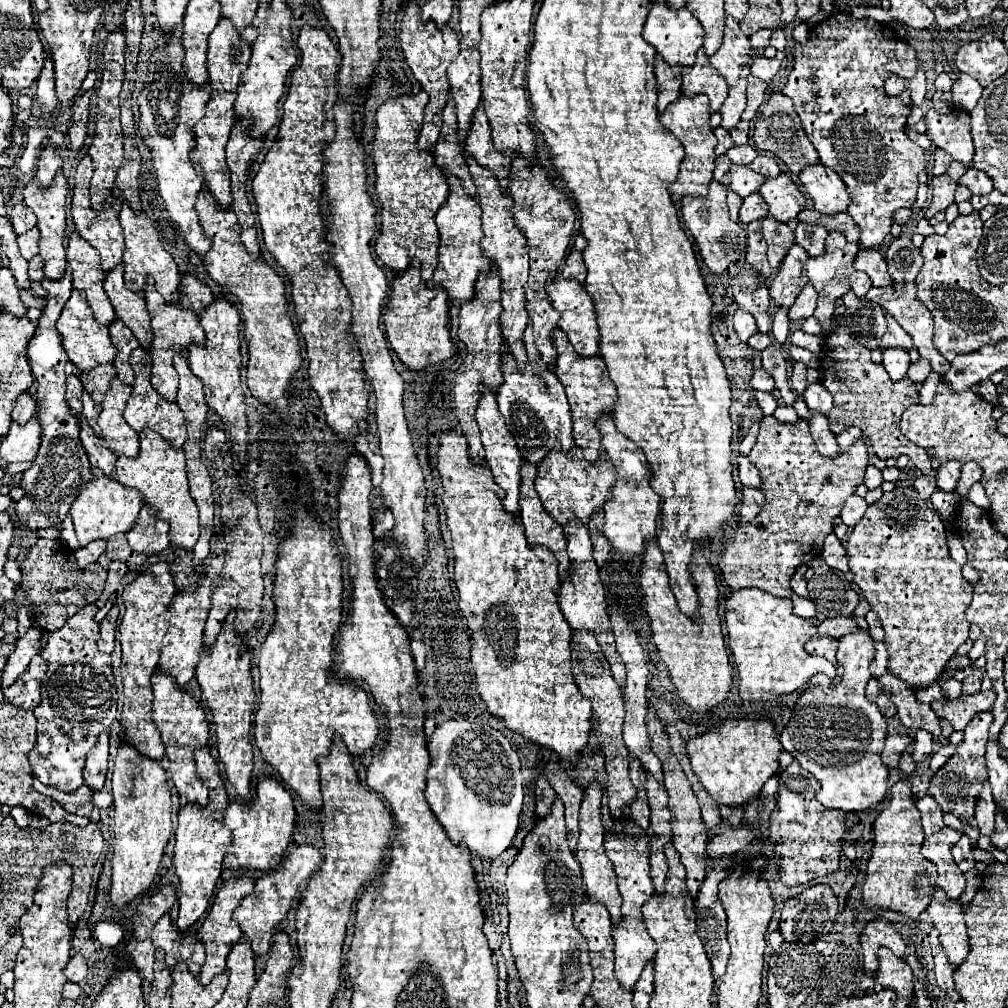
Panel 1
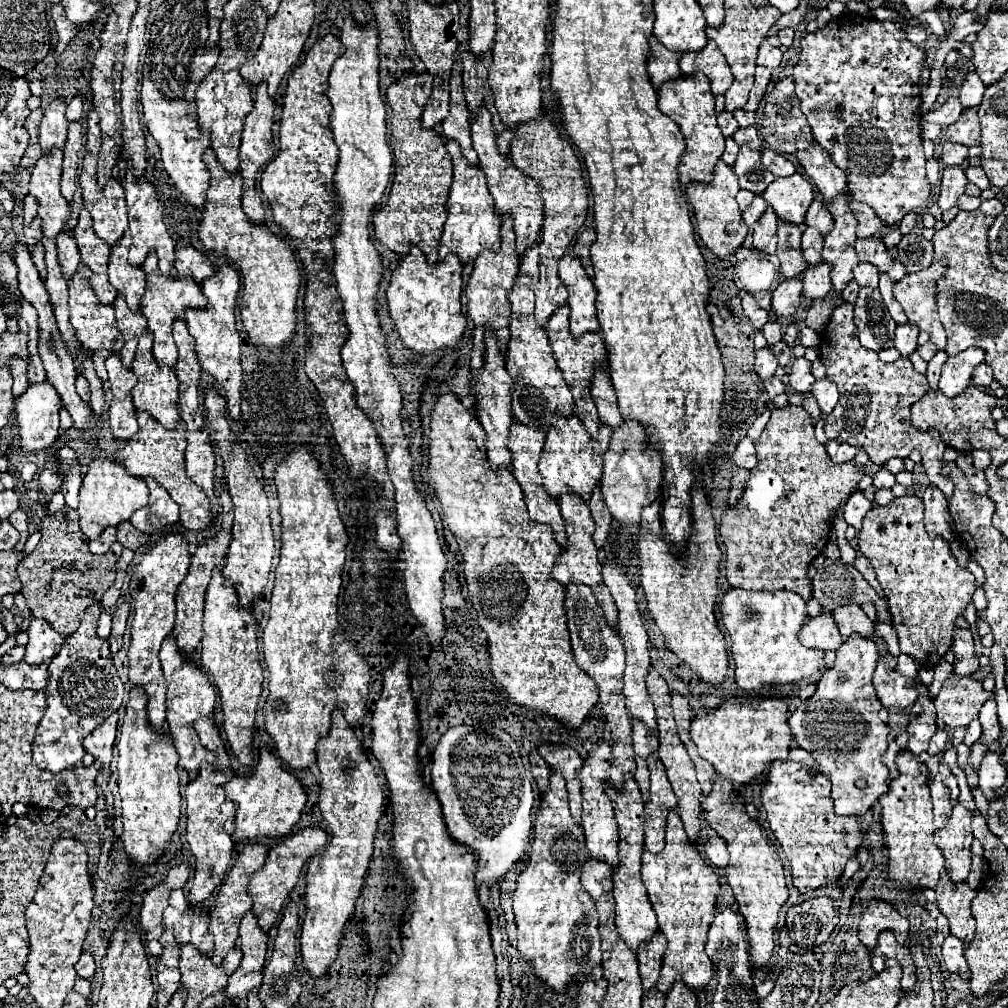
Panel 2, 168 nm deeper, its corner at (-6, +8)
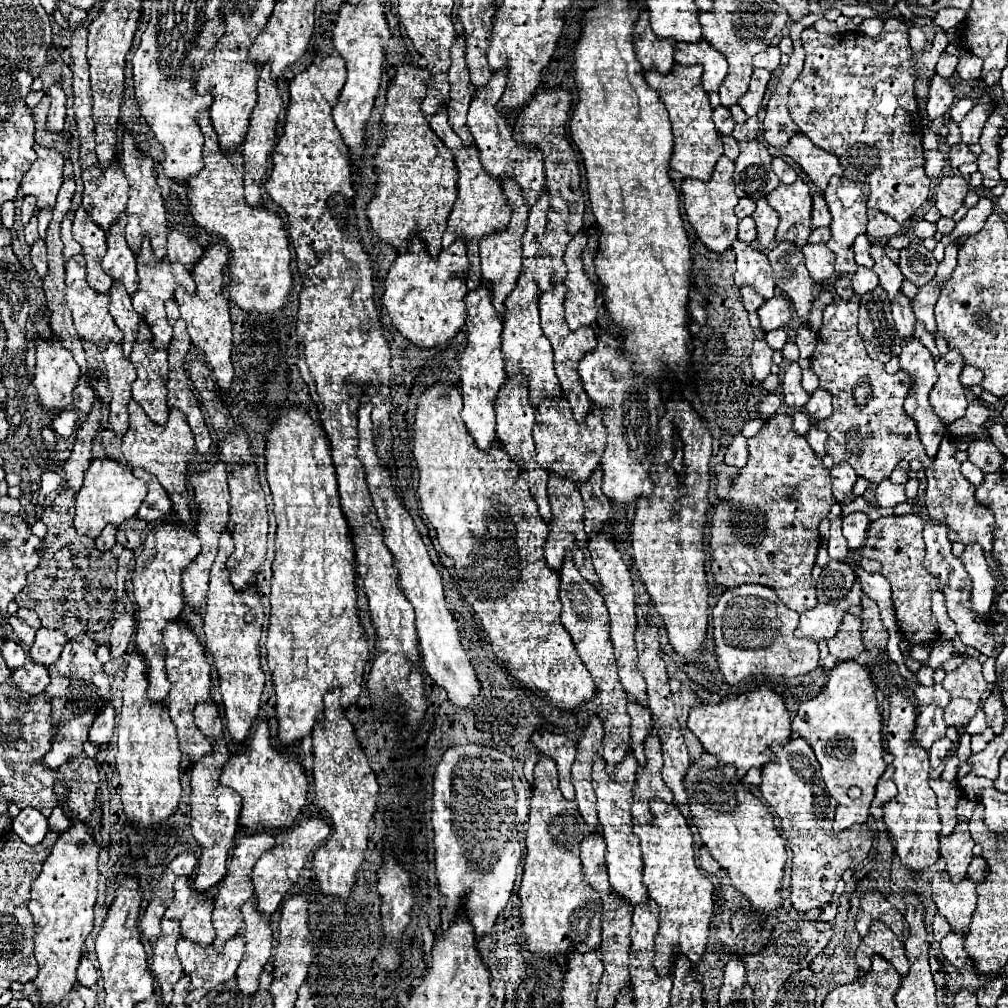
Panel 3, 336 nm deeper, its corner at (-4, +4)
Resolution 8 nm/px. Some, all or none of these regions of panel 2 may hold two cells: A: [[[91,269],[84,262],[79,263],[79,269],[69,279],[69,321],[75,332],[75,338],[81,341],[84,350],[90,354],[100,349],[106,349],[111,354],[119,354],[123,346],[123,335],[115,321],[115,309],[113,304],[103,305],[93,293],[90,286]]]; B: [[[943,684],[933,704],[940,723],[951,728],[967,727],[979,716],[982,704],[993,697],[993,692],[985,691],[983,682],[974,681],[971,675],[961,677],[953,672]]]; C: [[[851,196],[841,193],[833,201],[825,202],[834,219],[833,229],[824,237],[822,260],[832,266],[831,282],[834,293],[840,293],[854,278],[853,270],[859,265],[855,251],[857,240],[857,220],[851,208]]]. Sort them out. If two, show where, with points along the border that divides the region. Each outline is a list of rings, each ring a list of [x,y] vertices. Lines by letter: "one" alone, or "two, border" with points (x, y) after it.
A: one
B: one
C: one

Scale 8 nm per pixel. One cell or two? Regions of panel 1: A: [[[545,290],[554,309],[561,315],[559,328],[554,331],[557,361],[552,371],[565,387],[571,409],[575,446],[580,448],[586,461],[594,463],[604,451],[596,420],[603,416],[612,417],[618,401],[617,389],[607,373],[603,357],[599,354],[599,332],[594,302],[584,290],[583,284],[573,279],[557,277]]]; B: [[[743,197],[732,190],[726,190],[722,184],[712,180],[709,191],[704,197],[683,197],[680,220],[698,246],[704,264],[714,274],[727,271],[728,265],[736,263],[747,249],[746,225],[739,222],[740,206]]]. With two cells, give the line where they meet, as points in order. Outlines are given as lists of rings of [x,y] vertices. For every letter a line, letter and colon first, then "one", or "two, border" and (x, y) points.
A: two, border (558, 328), (566, 335), (571, 346), (582, 356), (599, 354)
B: two, border (727, 190), (726, 206), (728, 215), (738, 222)

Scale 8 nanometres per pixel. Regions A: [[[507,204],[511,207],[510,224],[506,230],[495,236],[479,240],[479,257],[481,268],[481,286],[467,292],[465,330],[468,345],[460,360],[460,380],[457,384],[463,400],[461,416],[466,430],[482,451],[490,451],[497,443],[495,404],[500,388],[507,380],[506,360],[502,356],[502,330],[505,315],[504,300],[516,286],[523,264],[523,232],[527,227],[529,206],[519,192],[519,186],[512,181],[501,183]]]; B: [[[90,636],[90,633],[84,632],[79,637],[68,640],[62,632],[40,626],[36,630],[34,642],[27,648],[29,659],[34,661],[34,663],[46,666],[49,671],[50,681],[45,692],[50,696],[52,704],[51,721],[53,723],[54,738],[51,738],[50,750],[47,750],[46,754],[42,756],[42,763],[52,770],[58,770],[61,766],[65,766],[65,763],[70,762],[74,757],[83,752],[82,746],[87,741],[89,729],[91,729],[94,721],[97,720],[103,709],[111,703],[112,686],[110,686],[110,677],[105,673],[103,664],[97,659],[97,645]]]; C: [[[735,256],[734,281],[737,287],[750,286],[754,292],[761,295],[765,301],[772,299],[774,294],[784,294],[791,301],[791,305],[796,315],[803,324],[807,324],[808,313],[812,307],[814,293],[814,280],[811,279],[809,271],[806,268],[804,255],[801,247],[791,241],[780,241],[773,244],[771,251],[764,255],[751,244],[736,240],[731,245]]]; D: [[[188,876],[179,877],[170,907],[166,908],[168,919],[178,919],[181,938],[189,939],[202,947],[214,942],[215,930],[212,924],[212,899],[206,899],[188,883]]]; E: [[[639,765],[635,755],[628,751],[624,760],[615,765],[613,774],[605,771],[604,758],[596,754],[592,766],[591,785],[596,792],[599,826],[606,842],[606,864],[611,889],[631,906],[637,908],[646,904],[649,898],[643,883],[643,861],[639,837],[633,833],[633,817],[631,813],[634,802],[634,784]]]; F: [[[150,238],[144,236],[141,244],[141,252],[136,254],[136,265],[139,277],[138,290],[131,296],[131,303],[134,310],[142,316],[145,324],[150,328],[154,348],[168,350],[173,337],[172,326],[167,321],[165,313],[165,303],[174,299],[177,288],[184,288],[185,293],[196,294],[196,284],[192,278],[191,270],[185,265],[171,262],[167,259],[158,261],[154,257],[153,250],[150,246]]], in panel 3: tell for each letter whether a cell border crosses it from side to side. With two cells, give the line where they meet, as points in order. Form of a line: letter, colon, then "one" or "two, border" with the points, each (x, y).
A: two, border (481, 286), (489, 289), (493, 309), (502, 318)
B: two, border (69, 640), (63, 645), (59, 658), (46, 667)
C: two, border (767, 256), (772, 269), (772, 278), (776, 291)
D: one
E: one
F: one

